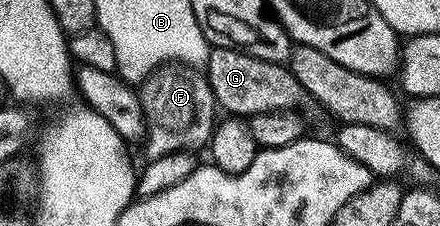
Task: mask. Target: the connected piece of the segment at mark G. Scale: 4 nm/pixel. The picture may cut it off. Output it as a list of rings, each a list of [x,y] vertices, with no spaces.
[[[227,46],[212,47],[210,56],[207,57],[205,77],[214,94],[216,105],[222,111],[224,109],[224,113],[237,118],[281,110],[295,112],[301,108],[311,116],[321,112],[319,104],[309,98],[304,86],[293,77],[290,67],[282,63],[262,61],[242,50],[229,49]]]

